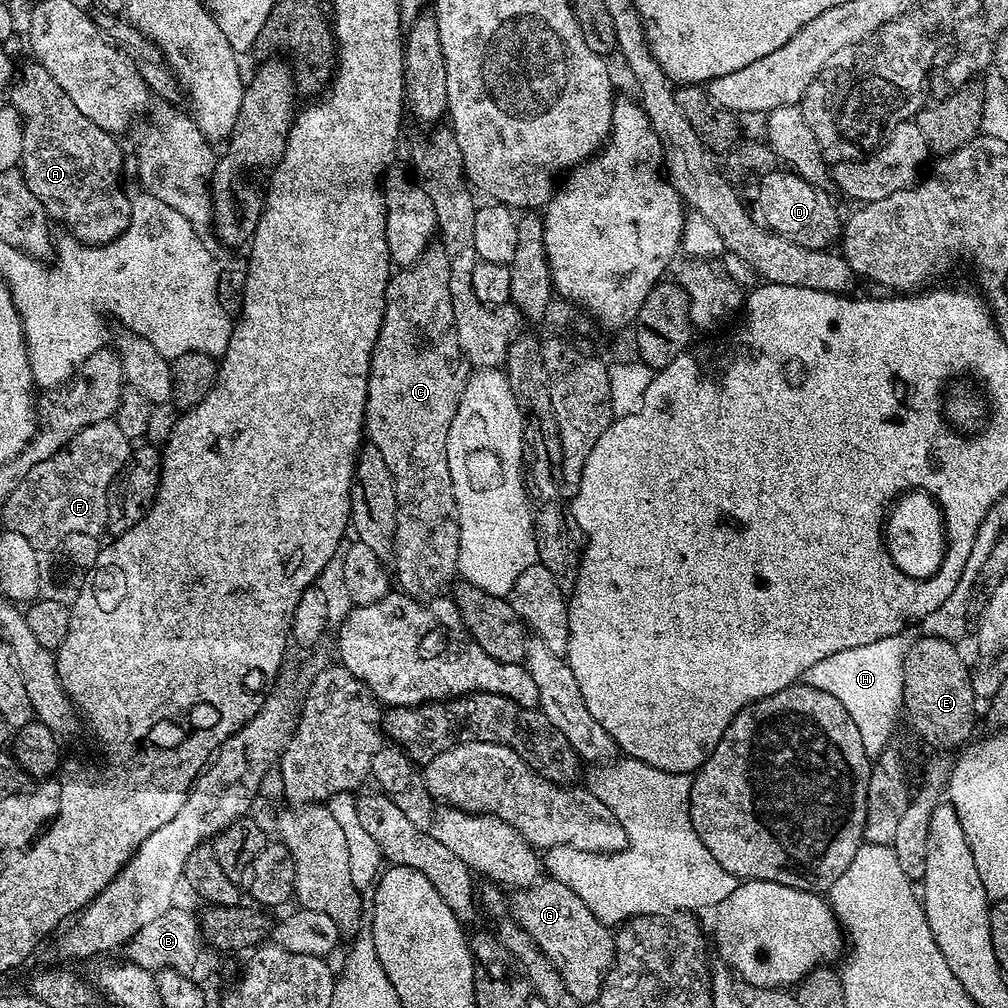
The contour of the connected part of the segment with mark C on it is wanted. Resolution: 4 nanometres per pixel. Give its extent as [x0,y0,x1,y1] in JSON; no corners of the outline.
[364,246,470,598]

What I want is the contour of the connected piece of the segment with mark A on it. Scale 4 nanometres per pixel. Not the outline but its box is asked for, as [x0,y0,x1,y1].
[9,62,132,247]

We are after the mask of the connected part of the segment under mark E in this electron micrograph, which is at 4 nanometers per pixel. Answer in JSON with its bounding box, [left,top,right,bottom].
[902,635,978,750]

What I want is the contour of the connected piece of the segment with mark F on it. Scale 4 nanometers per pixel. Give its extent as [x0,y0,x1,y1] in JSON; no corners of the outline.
[2,419,130,550]

